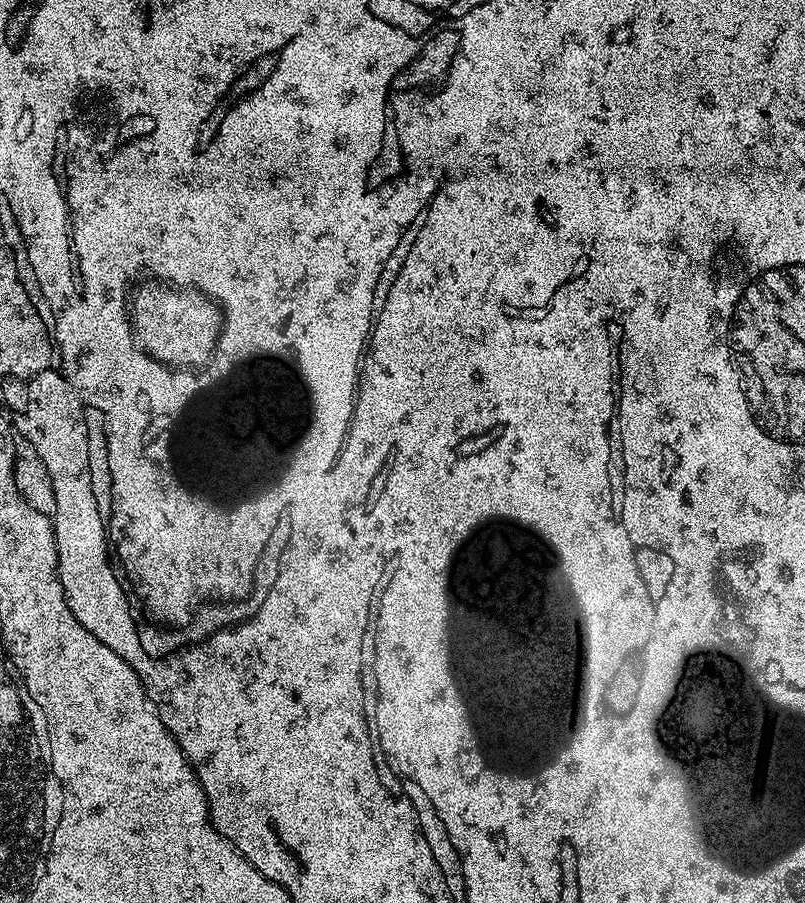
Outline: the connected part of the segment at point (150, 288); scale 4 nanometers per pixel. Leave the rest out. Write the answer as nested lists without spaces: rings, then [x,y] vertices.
[[[164,282],[137,287],[130,296],[132,335],[136,343],[155,360],[174,368],[199,370],[216,351],[222,331],[222,309],[205,292],[181,290]]]

